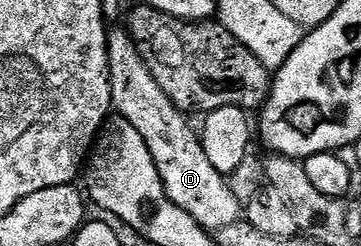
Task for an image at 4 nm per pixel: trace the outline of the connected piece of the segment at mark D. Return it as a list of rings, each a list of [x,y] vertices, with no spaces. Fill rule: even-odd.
[[[119,26],[119,28],[112,27],[110,29],[107,38],[107,69],[111,79],[111,103],[114,111],[125,117],[137,129],[137,134],[141,134],[141,138],[145,138],[145,146],[149,146],[149,154],[153,154],[157,174],[161,174],[165,194],[169,194],[172,202],[181,206],[181,210],[185,210],[202,228],[208,230],[218,230],[240,220],[241,200],[235,197],[234,190],[227,185],[228,177],[213,170],[209,158],[205,158],[200,133],[196,129],[194,132],[187,125],[188,117],[176,108],[174,102],[165,94],[165,90],[161,90],[161,86],[157,86],[153,74],[145,66],[134,42],[127,35],[126,27]]]

